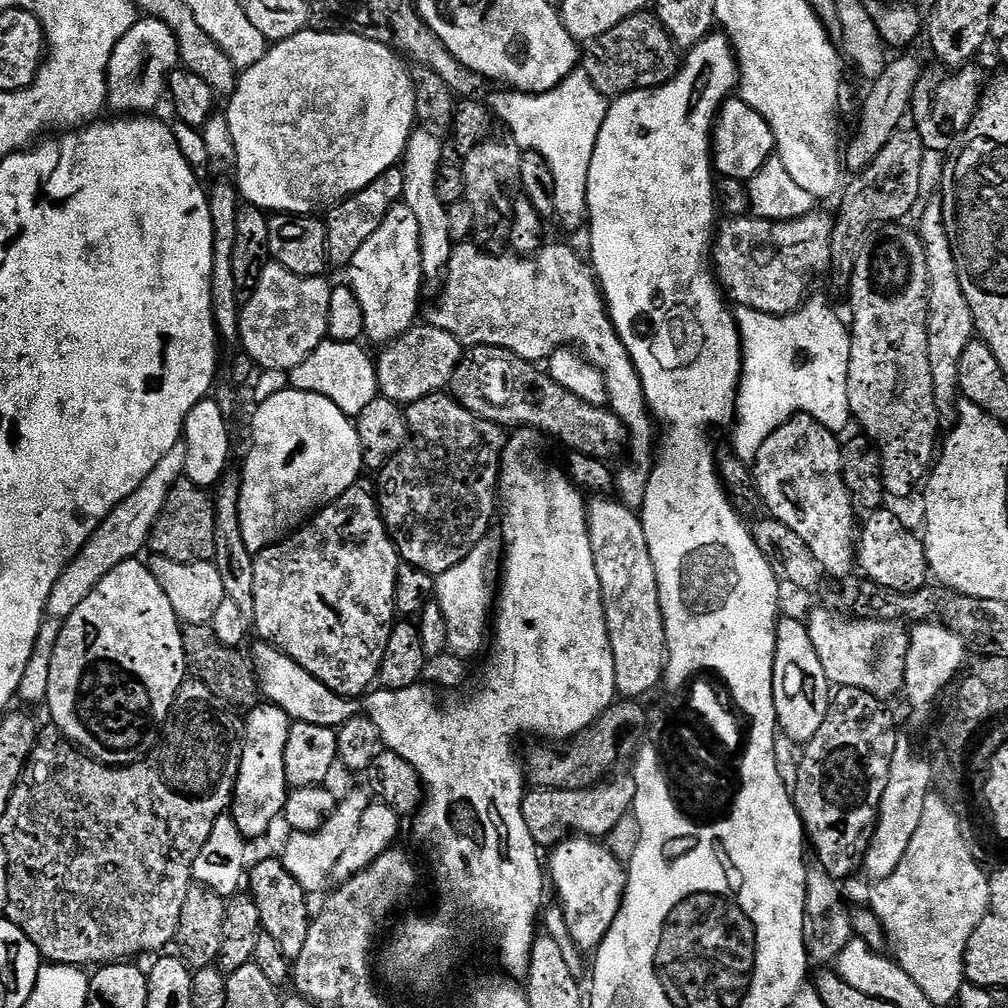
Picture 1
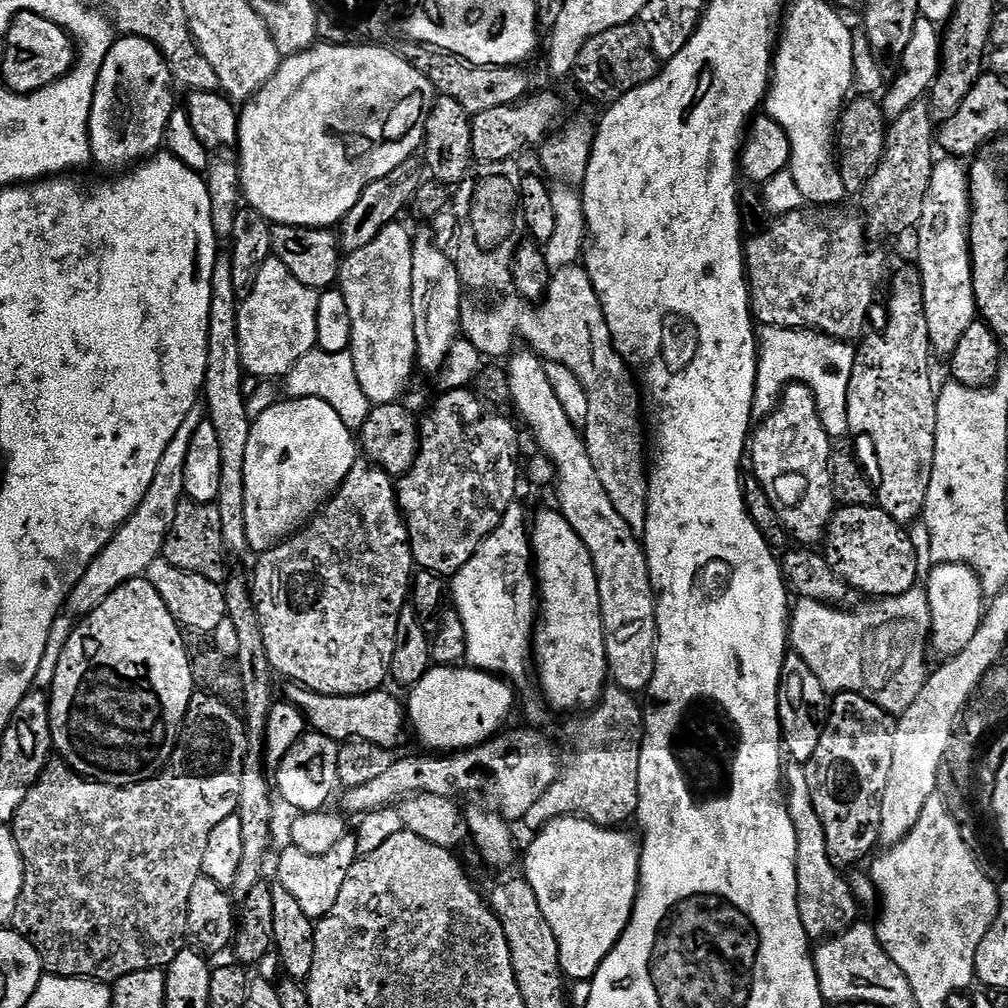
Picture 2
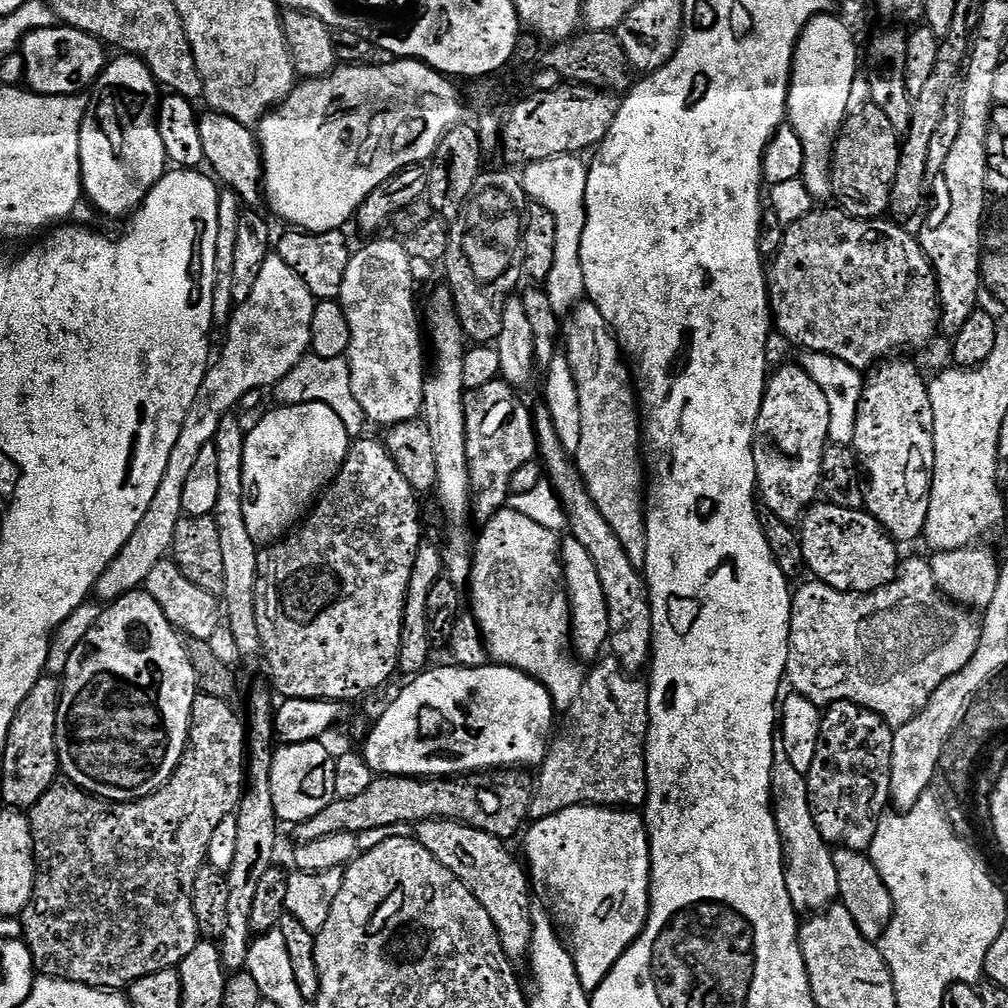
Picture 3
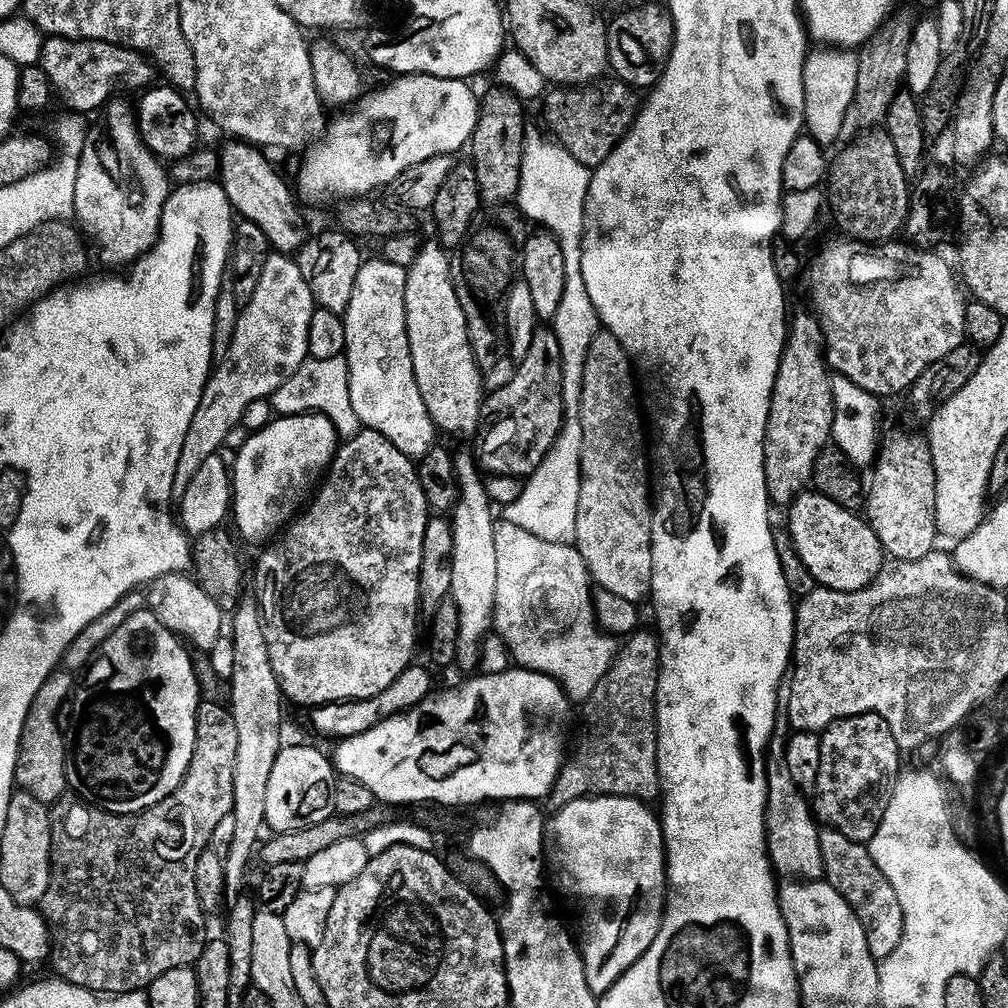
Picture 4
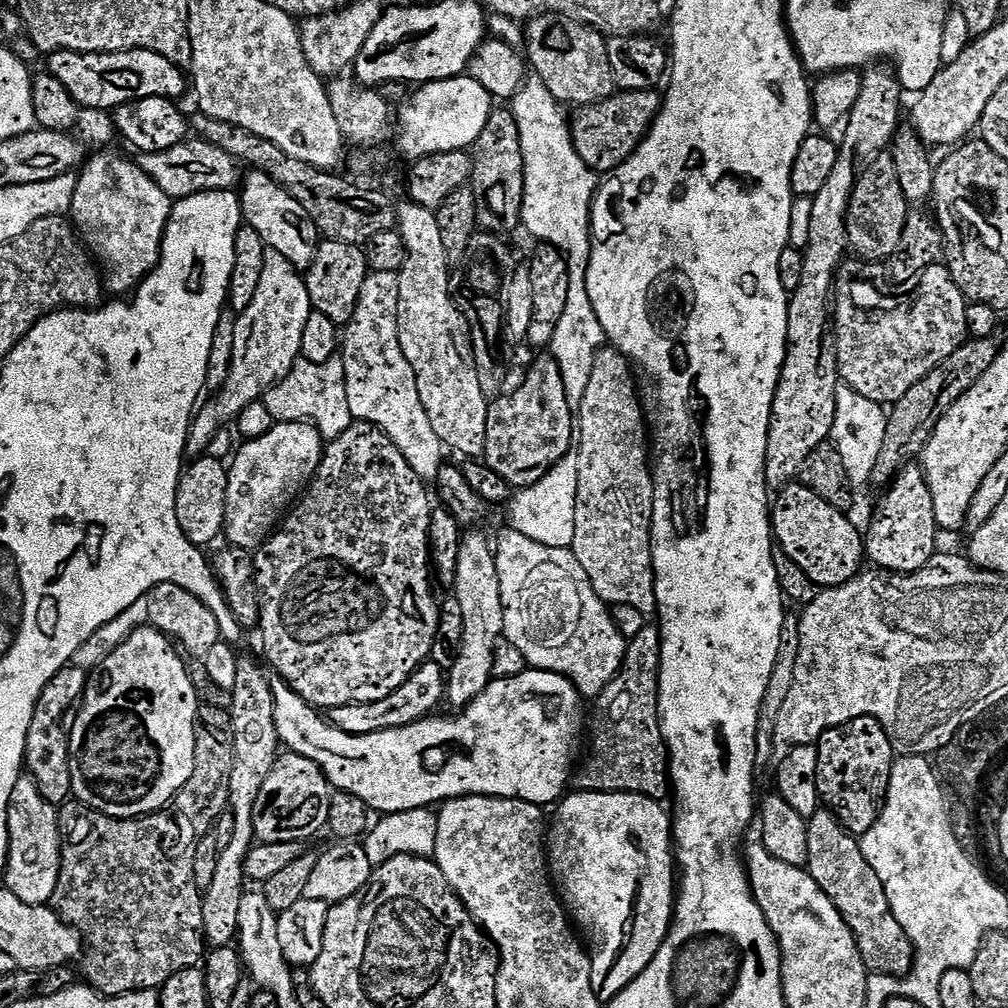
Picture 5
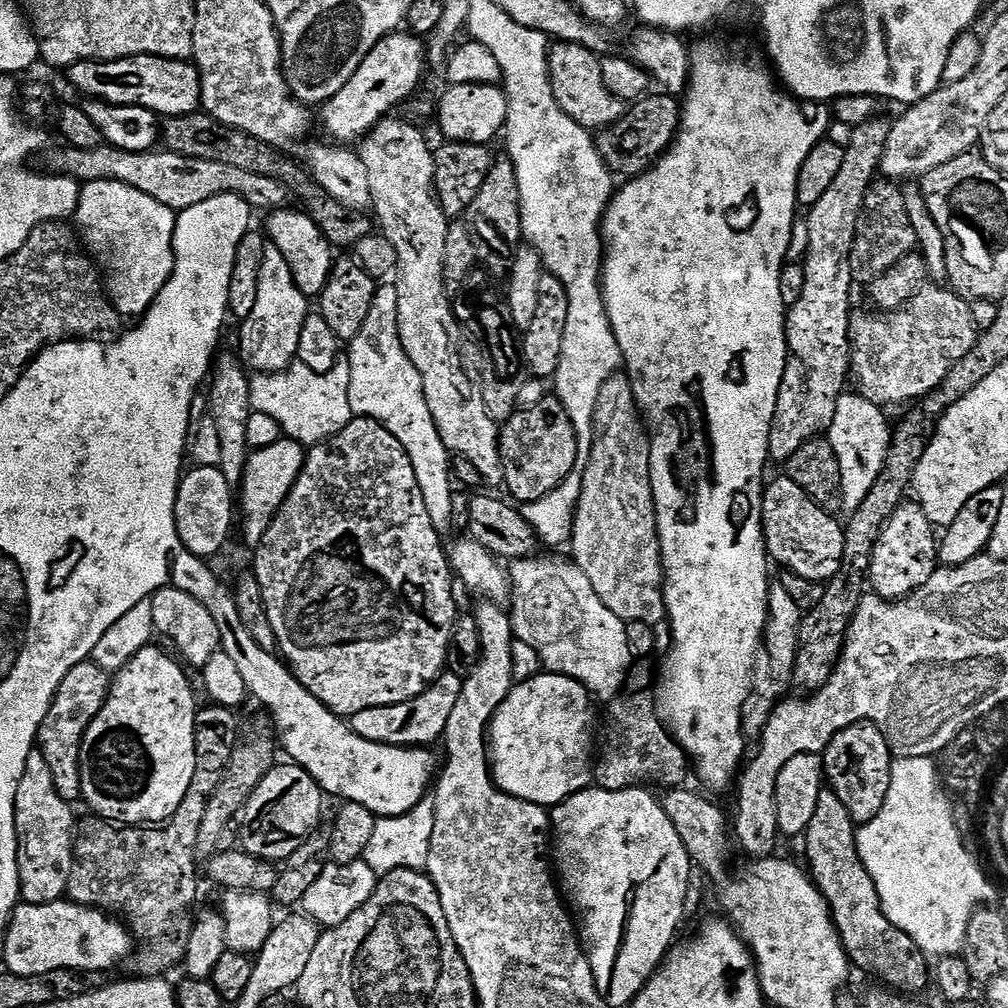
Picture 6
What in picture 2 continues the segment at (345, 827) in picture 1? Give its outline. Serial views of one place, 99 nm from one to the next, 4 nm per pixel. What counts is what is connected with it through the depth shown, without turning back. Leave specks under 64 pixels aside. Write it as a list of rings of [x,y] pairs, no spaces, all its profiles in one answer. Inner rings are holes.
[[[345,834],[334,846],[330,846],[330,850],[326,850],[326,854],[306,854],[291,846],[285,847],[285,852],[281,854],[276,864],[276,880],[290,892],[312,921],[318,922],[334,910],[334,902],[338,902],[338,893],[342,891],[342,882],[346,882],[346,874],[358,859],[356,842],[355,835]]]

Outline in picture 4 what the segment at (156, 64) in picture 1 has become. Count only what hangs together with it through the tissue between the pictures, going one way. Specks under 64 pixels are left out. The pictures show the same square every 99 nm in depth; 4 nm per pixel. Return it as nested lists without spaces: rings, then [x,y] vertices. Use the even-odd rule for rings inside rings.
[[[124,100],[108,101],[102,112],[104,137],[100,140],[96,130],[89,131],[82,150],[78,186],[74,186],[75,223],[92,235],[93,242],[101,248],[101,258],[112,270],[123,269],[123,264],[131,266],[144,255],[157,235],[170,195],[169,173],[164,173],[165,165],[144,143],[137,113]]]

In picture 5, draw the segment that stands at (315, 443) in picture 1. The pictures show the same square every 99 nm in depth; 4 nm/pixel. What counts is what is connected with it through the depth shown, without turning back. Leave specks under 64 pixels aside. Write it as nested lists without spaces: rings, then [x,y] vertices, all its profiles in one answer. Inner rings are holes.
[[[276,422],[262,437],[241,445],[240,453],[238,448],[228,468],[223,535],[228,536],[227,543],[233,548],[256,550],[272,535],[301,493],[312,483],[320,459],[324,457],[326,441],[310,423]]]

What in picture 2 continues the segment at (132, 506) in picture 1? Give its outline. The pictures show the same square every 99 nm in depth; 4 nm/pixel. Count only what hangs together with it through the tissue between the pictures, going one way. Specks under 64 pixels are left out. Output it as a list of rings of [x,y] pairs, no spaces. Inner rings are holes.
[[[200,406],[192,408],[190,414],[186,414],[186,422],[178,426],[174,438],[170,438],[170,446],[166,446],[166,454],[162,454],[162,462],[158,462],[156,477],[146,498],[142,498],[138,510],[134,510],[130,519],[115,532],[111,542],[93,558],[86,574],[82,574],[68,596],[66,608],[69,613],[80,618],[87,616],[95,608],[102,606],[102,602],[106,602],[106,598],[110,598],[110,594],[114,594],[118,586],[130,580],[141,579],[147,573],[150,562],[161,559],[164,539],[168,537],[180,501],[185,499],[186,450],[190,450],[190,438],[194,438],[194,430],[198,430],[205,418],[205,409]]]

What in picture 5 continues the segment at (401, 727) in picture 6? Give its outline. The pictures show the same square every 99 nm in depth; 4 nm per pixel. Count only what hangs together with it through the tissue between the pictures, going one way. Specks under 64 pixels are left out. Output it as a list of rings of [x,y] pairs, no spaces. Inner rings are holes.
[[[425,662],[417,668],[416,672],[394,694],[382,698],[378,702],[369,704],[347,704],[331,709],[330,722],[338,729],[351,736],[365,736],[382,730],[394,730],[402,726],[410,726],[414,722],[424,720],[433,715],[436,708],[446,696],[446,672],[438,665]]]

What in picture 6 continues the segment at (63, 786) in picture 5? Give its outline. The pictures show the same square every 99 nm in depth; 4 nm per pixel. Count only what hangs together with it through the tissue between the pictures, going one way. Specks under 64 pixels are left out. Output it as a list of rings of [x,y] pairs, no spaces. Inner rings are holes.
[[[91,659],[83,660],[74,666],[74,670],[70,670],[70,674],[66,674],[66,678],[62,678],[62,686],[58,686],[50,710],[38,730],[38,750],[46,758],[46,766],[50,766],[50,774],[54,774],[54,790],[58,790],[63,800],[76,802],[81,799],[80,747],[88,724],[104,708],[109,687],[110,673]]]

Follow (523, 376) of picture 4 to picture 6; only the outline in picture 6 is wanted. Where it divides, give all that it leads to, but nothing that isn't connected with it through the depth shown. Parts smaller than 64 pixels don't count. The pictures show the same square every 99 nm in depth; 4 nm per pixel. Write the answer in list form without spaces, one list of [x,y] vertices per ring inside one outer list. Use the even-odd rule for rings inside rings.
[[[544,398],[532,407],[513,412],[500,428],[500,461],[504,471],[503,487],[509,492],[507,495],[520,506],[546,498],[550,490],[577,471],[576,455],[581,455],[581,452],[574,426],[559,400]]]

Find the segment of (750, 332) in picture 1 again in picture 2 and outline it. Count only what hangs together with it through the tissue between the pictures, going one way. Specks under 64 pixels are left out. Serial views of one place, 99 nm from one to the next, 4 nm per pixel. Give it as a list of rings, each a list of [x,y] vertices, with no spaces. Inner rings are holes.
[[[761,327],[758,332],[753,417],[769,416],[780,403],[780,396],[789,384],[805,384],[814,394],[822,426],[828,435],[833,438],[849,435],[846,402],[855,357],[856,348],[849,341],[835,340],[824,332],[813,332],[810,328]]]

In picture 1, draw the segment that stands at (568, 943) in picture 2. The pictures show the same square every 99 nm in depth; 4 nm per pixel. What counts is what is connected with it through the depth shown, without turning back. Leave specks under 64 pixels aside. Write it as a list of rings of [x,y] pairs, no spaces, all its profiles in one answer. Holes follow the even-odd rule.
[[[569,838],[563,840],[555,848],[551,849],[546,860],[546,876],[550,881],[550,888],[556,891],[560,913],[564,915],[568,940],[575,944],[581,953],[591,953],[606,938],[610,926],[620,909],[620,903],[624,897],[624,885],[626,883],[626,868],[617,860],[613,852],[608,851],[603,843],[592,838]]]

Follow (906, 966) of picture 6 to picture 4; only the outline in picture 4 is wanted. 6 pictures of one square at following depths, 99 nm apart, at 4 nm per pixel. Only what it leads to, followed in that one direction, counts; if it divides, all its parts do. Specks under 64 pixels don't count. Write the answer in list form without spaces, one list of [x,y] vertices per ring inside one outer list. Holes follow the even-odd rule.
[[[820,828],[820,849],[824,863],[824,880],[854,910],[858,922],[862,922],[862,930],[866,930],[866,946],[870,946],[870,954],[878,962],[890,958],[894,950],[898,950],[898,942],[902,942],[904,919],[902,906],[898,902],[898,894],[894,894],[894,886],[886,882],[886,874],[878,870],[869,845],[859,844],[846,834],[838,834],[833,828]]]

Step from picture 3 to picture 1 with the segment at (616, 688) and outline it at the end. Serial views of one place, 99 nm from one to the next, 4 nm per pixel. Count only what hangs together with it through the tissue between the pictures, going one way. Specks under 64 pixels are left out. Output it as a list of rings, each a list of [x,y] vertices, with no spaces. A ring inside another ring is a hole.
[[[630,774],[615,776],[586,790],[529,791],[518,813],[519,819],[526,822],[527,839],[532,839],[533,841],[529,841],[541,849],[551,850],[563,840],[575,836],[580,838],[611,837],[615,833],[612,831],[623,822],[624,815],[632,812],[632,803],[636,797],[634,778]]]

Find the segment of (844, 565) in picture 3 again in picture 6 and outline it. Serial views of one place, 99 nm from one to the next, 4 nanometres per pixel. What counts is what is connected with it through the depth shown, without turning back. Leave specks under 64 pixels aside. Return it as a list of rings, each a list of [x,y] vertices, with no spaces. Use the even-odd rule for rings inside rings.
[[[781,478],[781,480],[776,480],[772,485],[765,487],[762,492],[764,501],[762,502],[762,514],[760,515],[760,519],[764,521],[764,546],[768,549],[769,557],[773,561],[776,560],[783,566],[787,571],[793,572],[794,574],[798,574],[802,578],[810,578],[811,580],[819,580],[821,582],[827,582],[832,579],[834,574],[838,574],[838,570],[840,569],[840,563],[842,562],[842,558],[844,557],[844,529],[842,527],[841,521],[836,521],[837,518],[833,513],[826,511],[824,508],[818,507],[814,501],[808,497],[805,492],[802,490],[802,486],[798,486],[793,480],[789,480],[787,478]]]

